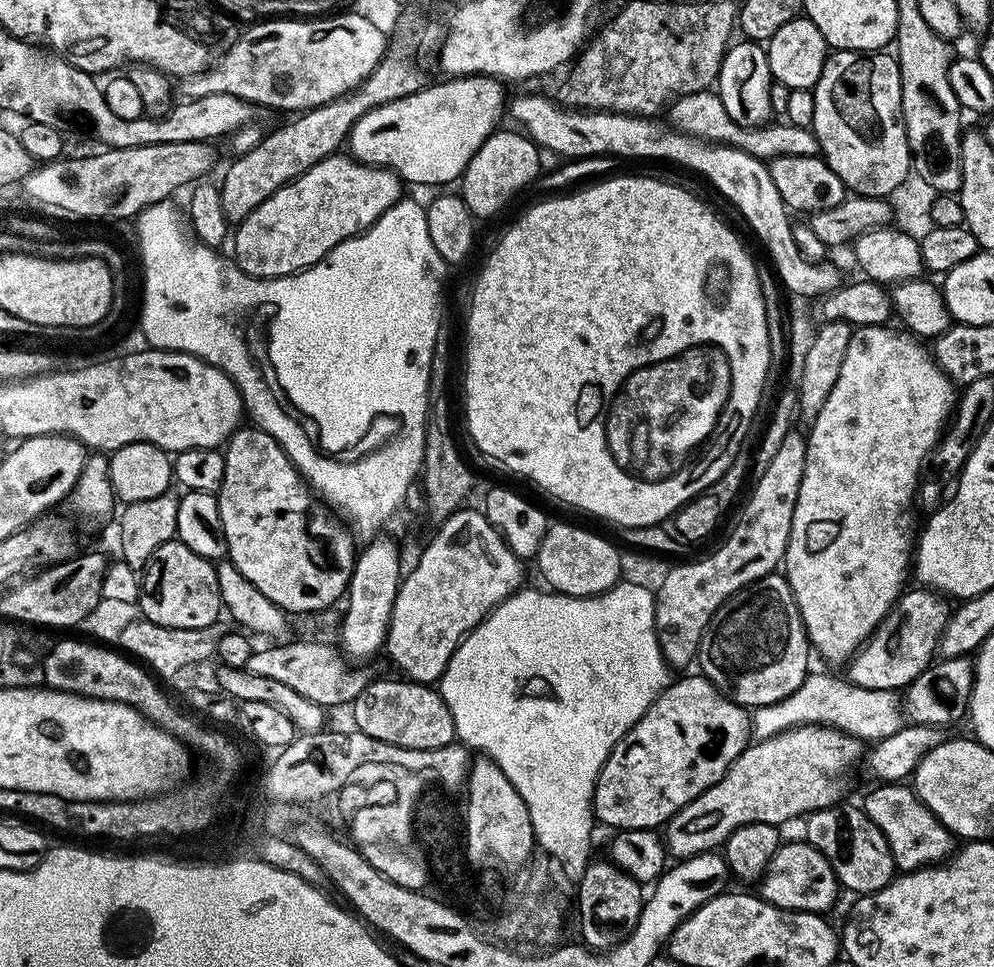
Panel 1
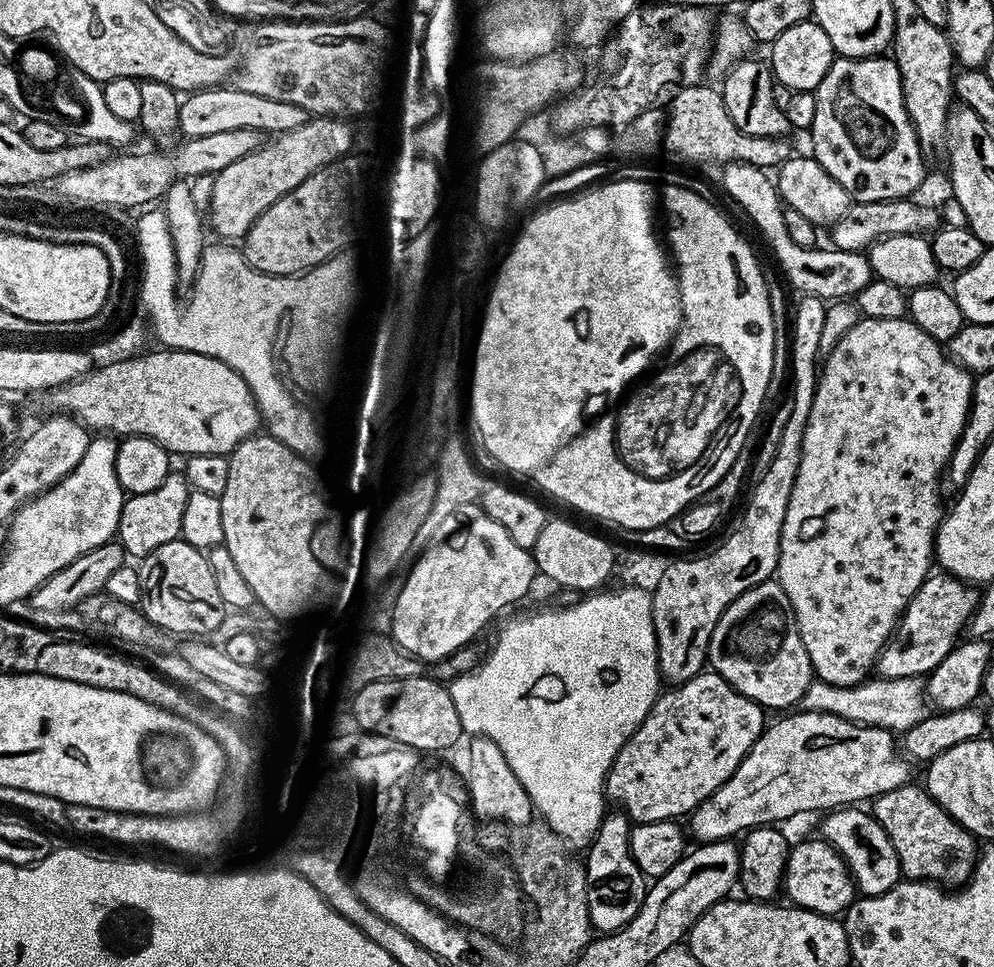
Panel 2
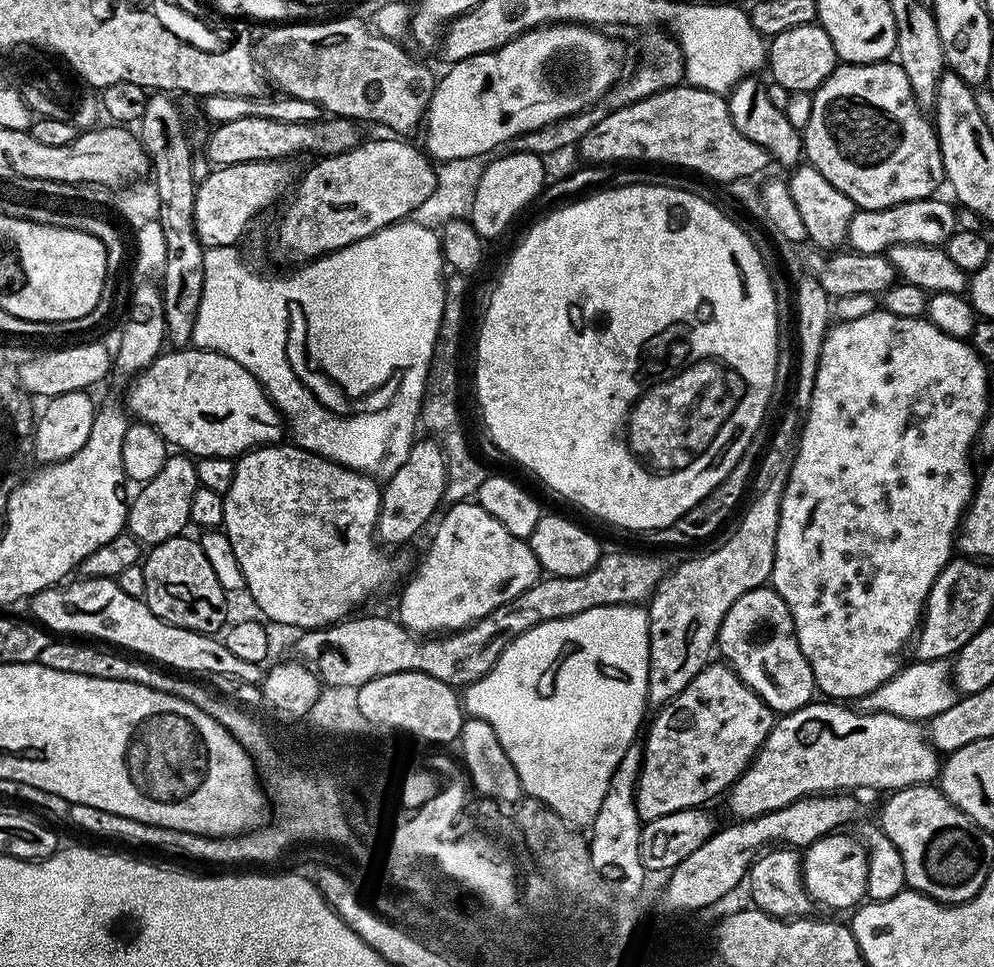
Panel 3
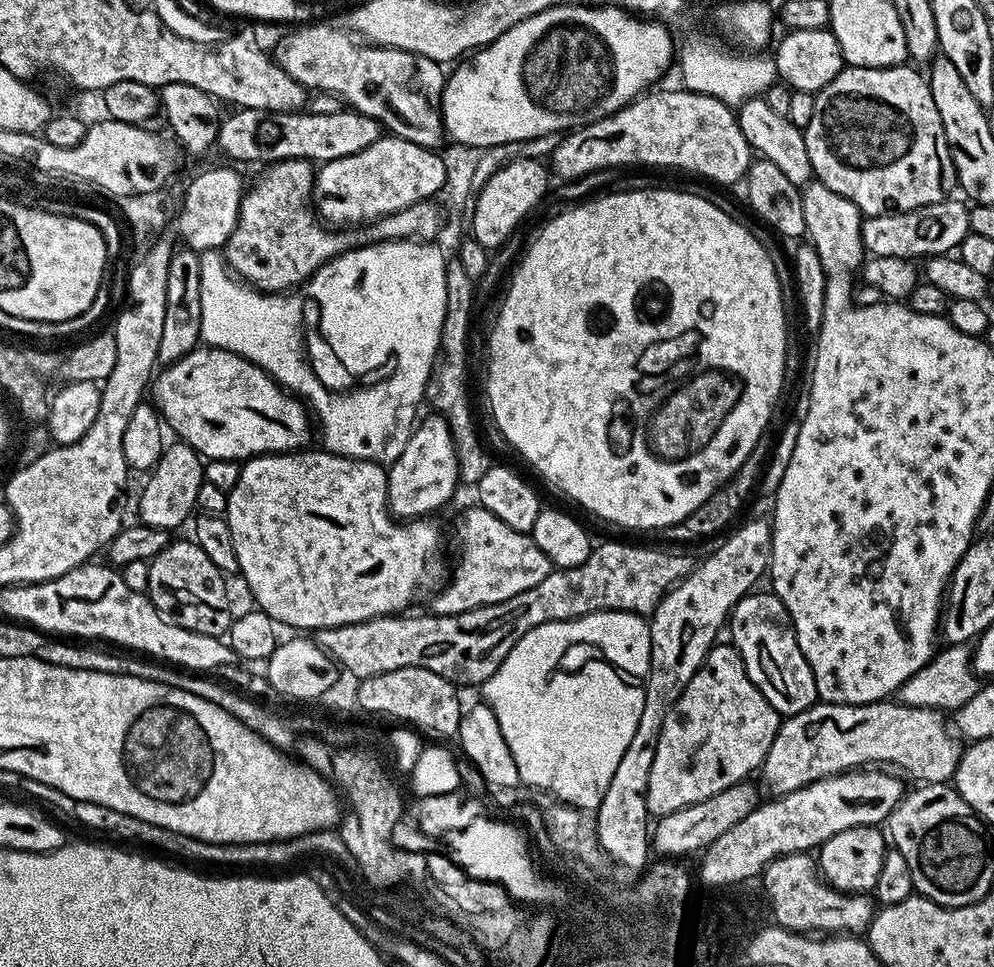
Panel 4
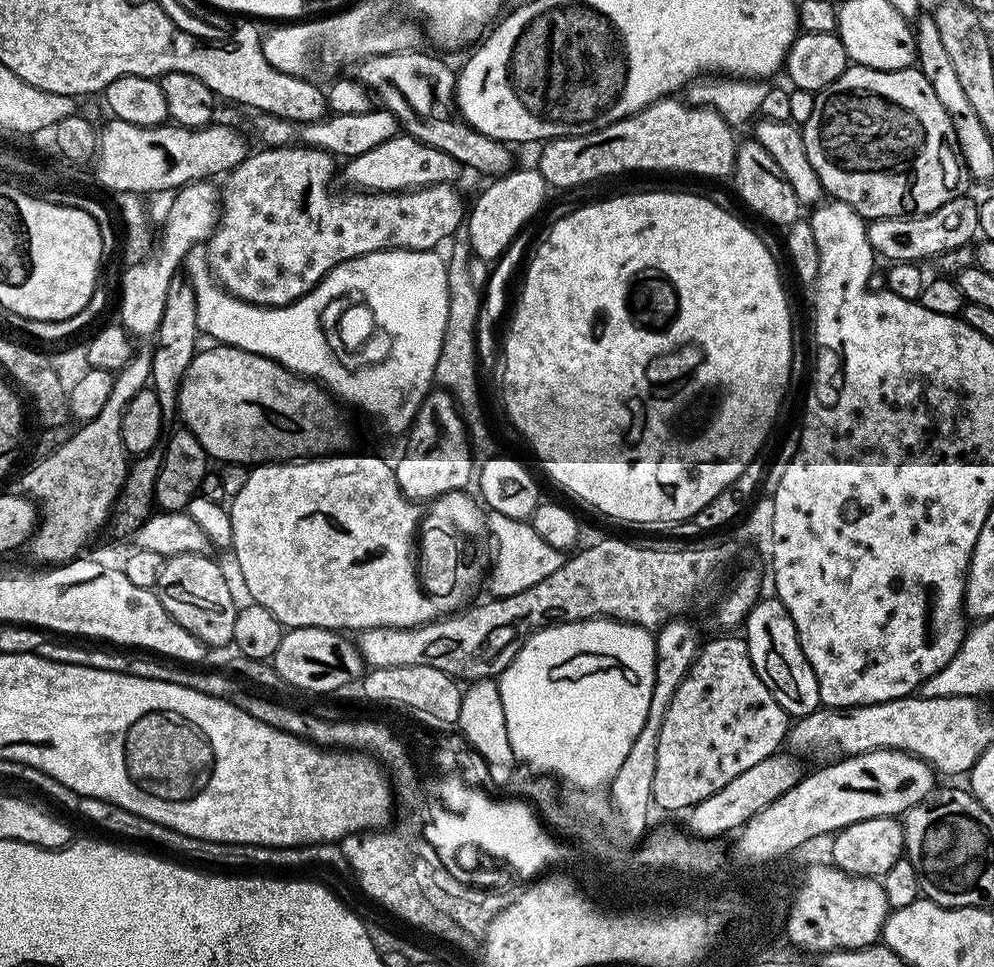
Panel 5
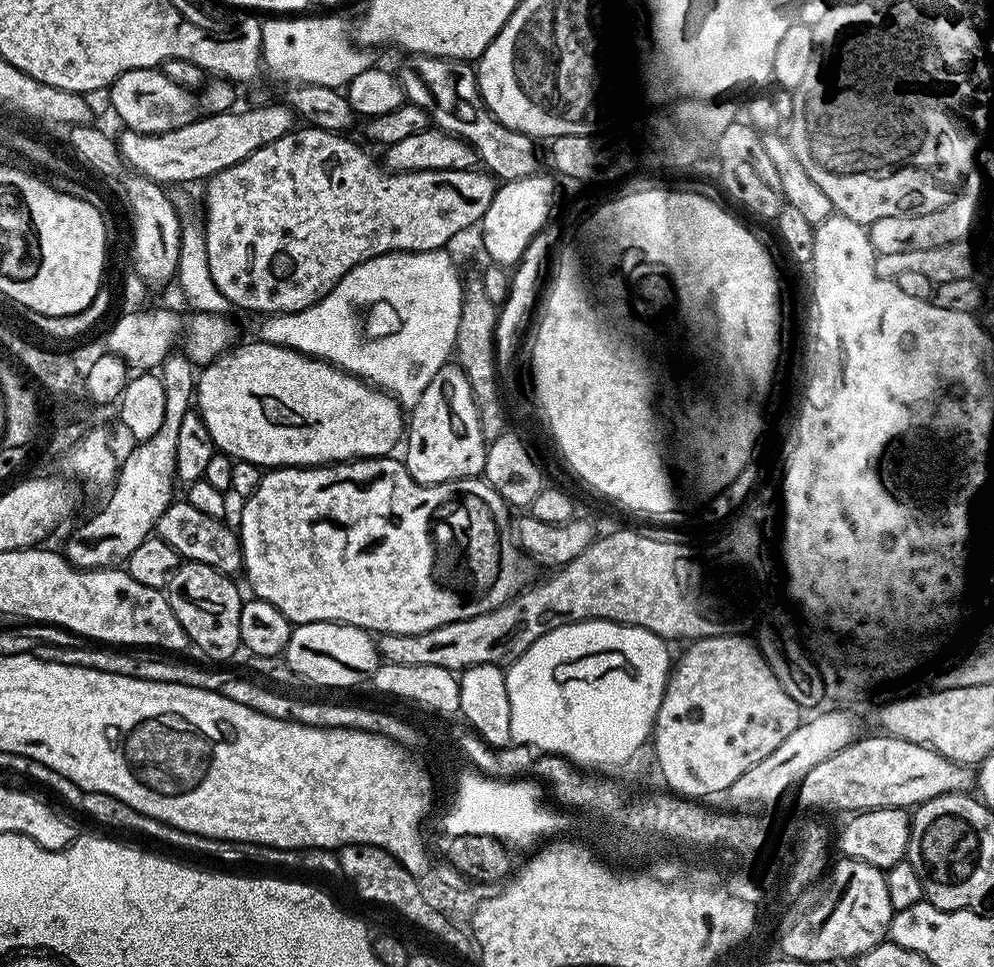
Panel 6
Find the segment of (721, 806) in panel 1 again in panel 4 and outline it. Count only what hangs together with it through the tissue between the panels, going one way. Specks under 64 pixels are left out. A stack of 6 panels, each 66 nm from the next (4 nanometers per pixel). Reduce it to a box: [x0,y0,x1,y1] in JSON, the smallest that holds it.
[762,699,962,797]

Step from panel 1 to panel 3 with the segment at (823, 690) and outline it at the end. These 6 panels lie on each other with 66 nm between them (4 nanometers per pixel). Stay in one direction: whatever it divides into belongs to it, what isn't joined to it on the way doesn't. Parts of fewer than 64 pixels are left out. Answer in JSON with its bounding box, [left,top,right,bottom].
[862,660,958,722]

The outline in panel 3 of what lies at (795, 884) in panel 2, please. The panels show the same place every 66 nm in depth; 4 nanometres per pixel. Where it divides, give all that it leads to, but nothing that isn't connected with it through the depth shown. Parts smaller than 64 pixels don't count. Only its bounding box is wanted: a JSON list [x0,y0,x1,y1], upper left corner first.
[803,835,868,910]

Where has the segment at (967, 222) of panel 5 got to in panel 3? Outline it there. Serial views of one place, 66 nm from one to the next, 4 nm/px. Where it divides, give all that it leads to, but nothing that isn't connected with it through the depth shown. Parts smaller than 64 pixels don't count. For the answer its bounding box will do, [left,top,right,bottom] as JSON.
[846,199,957,254]

